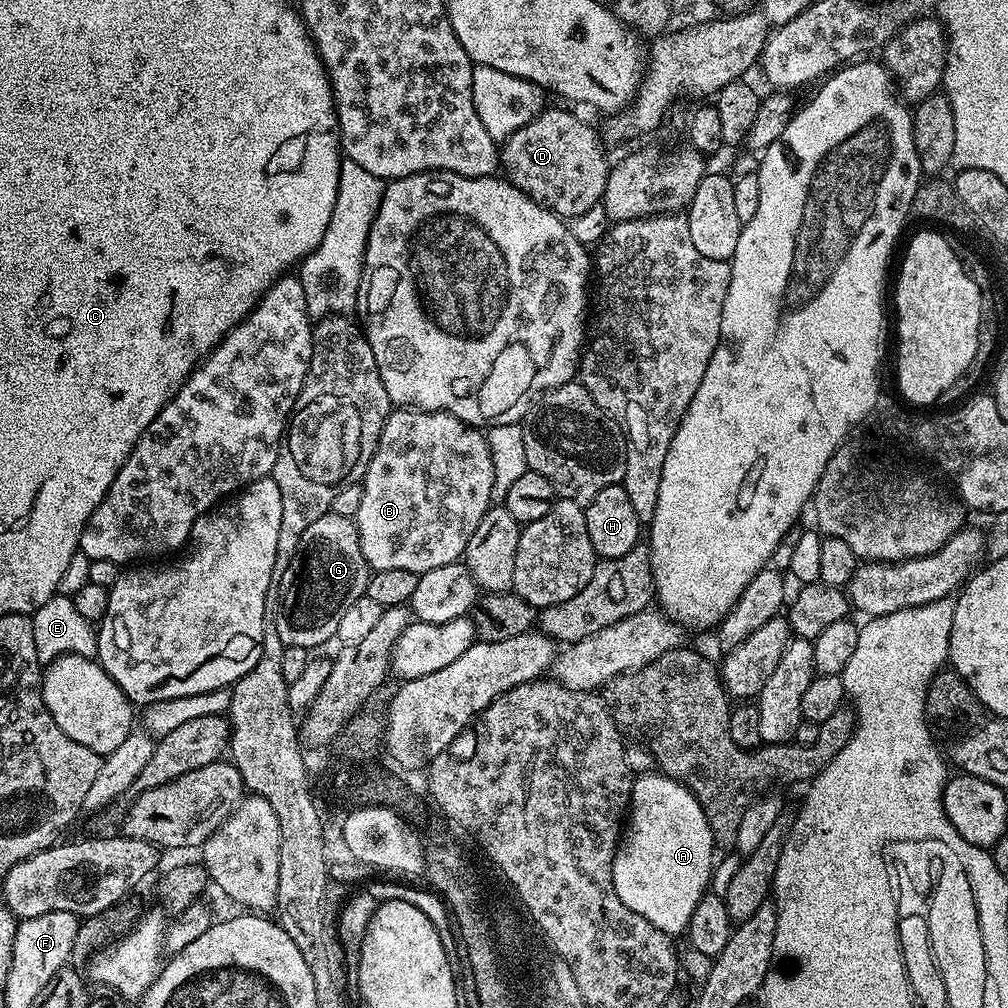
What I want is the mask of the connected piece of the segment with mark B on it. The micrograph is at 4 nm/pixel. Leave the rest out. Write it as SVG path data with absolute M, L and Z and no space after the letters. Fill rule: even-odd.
M407 406L393 410L386 418L386 426L380 435L378 446L374 450L374 458L368 464L368 469L362 481L362 506L358 506L358 514L354 518L356 528L360 532L360 545L373 572L382 570L410 570L411 572L429 572L438 570L438 566L455 564L463 557L466 546L470 542L470 534L478 530L478 522L493 507L492 487L494 486L494 462L490 454L487 435L481 429L454 418L449 412L422 412Z

